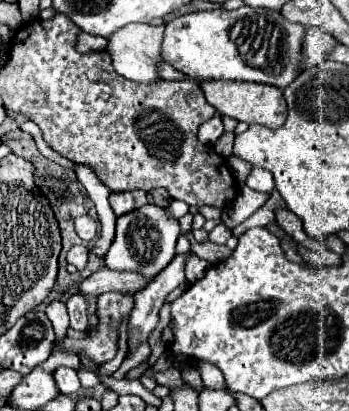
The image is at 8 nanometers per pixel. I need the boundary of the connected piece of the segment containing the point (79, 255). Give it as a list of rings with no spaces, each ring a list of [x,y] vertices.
[[[71,247],[69,253],[67,253],[67,263],[75,265],[79,271],[83,271],[87,267],[87,257],[89,257],[89,251],[87,247]]]

